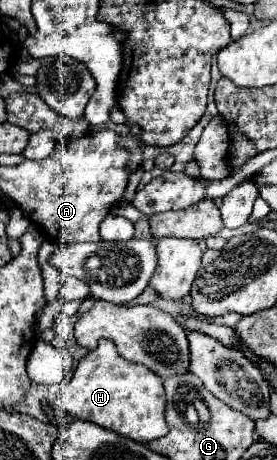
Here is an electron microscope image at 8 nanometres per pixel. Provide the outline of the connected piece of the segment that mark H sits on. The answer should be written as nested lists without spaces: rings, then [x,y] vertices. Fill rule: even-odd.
[[[109,339],[99,341],[99,347],[79,361],[73,377],[59,391],[57,405],[75,419],[93,421],[95,425],[137,443],[149,443],[169,431],[165,421],[165,389],[161,377],[143,365],[123,359]]]

